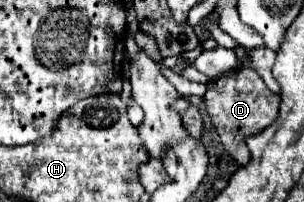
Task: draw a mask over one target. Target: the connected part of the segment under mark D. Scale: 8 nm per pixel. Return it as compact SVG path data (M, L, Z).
M258 47L258 51L248 51L248 55L250 55L250 67L254 71L236 69L220 79L214 79L208 83L208 91L204 95L206 111L220 135L222 145L226 147L230 157L242 167L250 161L250 151L246 147L246 139L250 135L264 131L268 125L272 125L274 119L278 117L278 109L280 109L280 95L276 95L276 93L280 93L280 85L272 75L272 65L274 65L274 57L276 57L274 51L270 51L268 47Z

